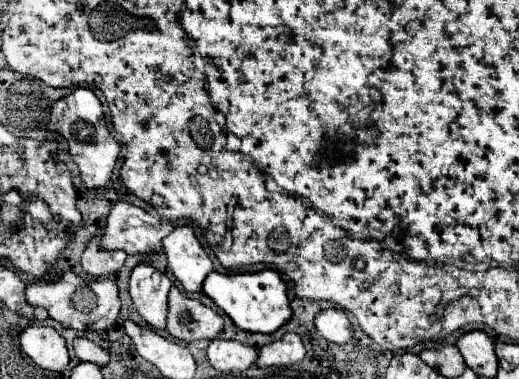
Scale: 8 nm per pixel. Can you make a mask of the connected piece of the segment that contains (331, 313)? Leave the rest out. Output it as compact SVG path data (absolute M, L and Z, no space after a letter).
M337 308L321 310L315 316L315 326L323 338L327 338L329 342L335 342L335 344L345 344L353 336L347 314L343 310L337 310Z

